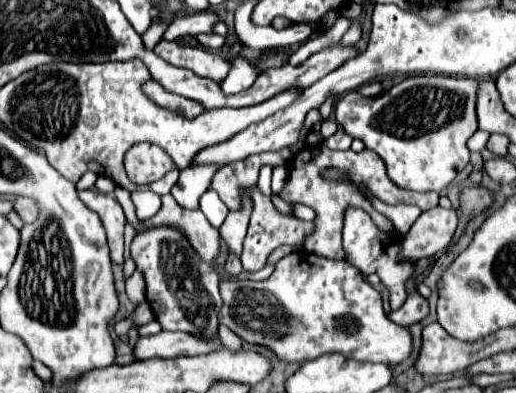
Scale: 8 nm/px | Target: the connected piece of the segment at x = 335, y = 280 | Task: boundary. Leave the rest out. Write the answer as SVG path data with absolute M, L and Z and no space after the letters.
M298 251L280 259L274 273L266 281L240 279L240 283L220 283L220 293L224 301L220 321L244 341L272 349L286 363L310 361L328 351L340 351L352 359L398 365L412 353L410 329L396 325L384 315L380 293L370 283L366 283L362 273L348 261L334 263L330 259Z

